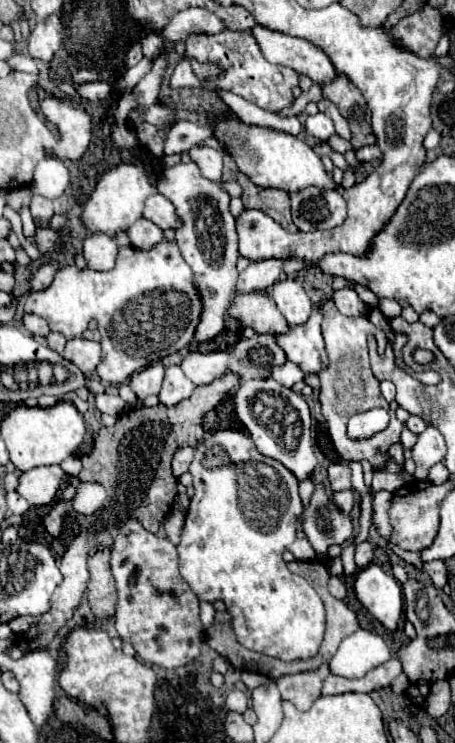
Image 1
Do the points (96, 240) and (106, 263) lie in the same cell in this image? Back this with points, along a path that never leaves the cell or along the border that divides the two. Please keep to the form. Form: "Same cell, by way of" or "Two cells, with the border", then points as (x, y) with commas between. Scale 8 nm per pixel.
Same cell, by way of (99, 252)

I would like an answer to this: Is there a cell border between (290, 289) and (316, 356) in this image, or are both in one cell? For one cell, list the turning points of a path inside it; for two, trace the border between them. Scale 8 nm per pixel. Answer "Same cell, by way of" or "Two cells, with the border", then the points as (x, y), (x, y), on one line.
Two cells, with the border (290, 325), (301, 325), (302, 323), (306, 323), (312, 313), (312, 309), (314, 308), (314, 306)

